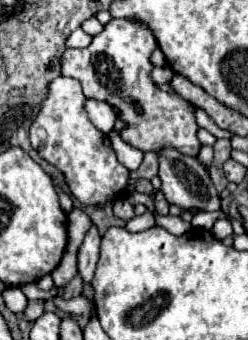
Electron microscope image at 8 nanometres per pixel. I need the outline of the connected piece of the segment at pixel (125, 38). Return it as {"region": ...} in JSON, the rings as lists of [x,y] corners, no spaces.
{"region":[[[114,18],[98,36],[94,36],[88,48],[68,48],[64,52],[62,76],[80,80],[86,98],[108,102],[112,108],[118,110],[118,118],[126,124],[120,130],[120,136],[130,146],[142,152],[176,148],[182,154],[194,156],[200,142],[196,138],[198,124],[190,104],[182,96],[168,94],[152,82],[150,74],[154,64],[150,62],[150,56],[156,48],[158,42],[148,24],[132,18]]]}

